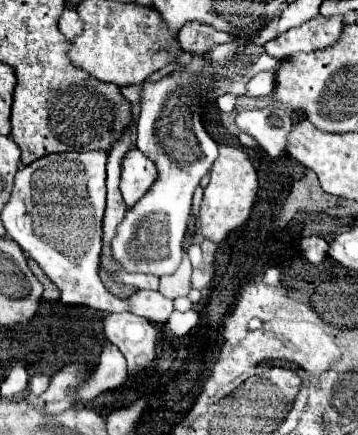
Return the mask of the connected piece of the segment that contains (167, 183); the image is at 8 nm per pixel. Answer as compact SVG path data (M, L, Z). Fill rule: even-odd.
M239 39L231 41L229 45L221 45L209 51L207 57L193 57L183 71L175 71L169 77L159 79L157 83L145 81L143 91L141 91L141 113L137 119L137 149L145 153L155 165L157 165L157 181L153 187L139 199L137 205L127 209L123 221L117 227L117 233L111 241L111 251L115 261L127 269L129 273L151 273L157 277L163 275L173 275L183 259L183 239L187 233L187 219L191 215L191 199L195 189L199 187L199 181L203 175L209 173L211 165L217 159L217 143L209 137L205 131L201 117L199 117L199 107L203 101L215 101L221 93L233 93L241 97L245 93L245 83L261 73L261 71L271 71L275 73L279 69L279 59L273 59L265 53L263 45L255 41L247 41L245 45L239 43Z

